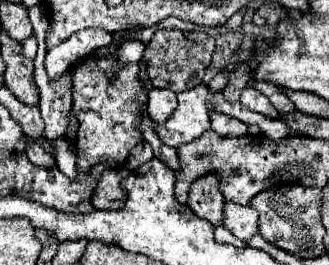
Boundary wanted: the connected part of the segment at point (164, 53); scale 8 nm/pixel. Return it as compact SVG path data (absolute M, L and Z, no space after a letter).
M162 28L156 30L152 40L146 44L142 62L148 64L148 80L154 88L168 88L172 92L184 92L202 82L206 66L212 62L214 38L200 30L178 30L178 28Z

